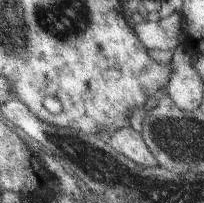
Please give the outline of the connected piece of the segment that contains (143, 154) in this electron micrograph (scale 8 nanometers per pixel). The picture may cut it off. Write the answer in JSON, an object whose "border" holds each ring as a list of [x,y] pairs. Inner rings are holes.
{"border":[[[131,126],[113,130],[108,144],[135,164],[143,166],[156,165],[154,157],[149,153],[145,144],[143,144],[143,140],[141,140],[141,134],[131,128]]]}

